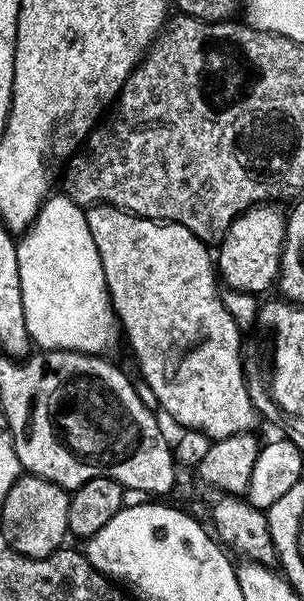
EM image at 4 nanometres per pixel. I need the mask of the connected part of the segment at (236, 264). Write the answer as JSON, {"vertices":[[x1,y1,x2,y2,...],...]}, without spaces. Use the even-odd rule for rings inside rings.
{"vertices":[[263,204,246,210,228,228,226,235,216,246,216,270,226,281,225,285,231,290,239,290,245,294,262,296,266,289,273,287,278,280,278,260,282,256,282,245,286,235,287,215,278,211,279,207,274,204]]}

